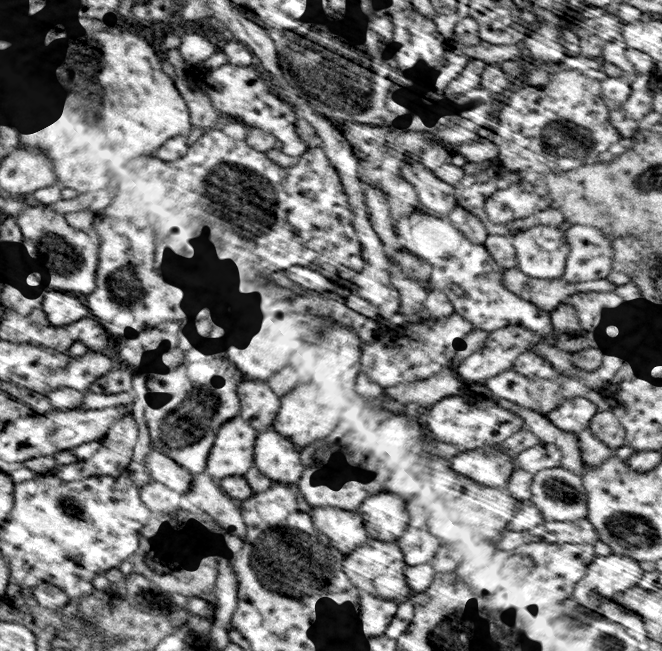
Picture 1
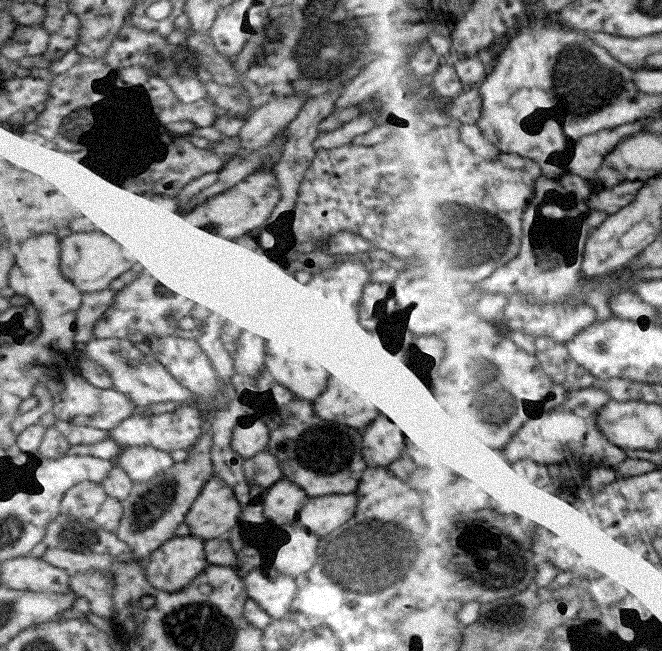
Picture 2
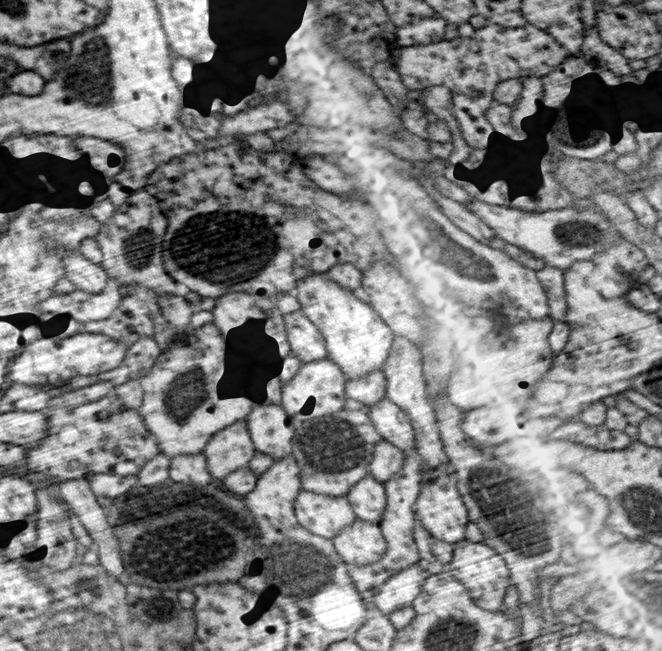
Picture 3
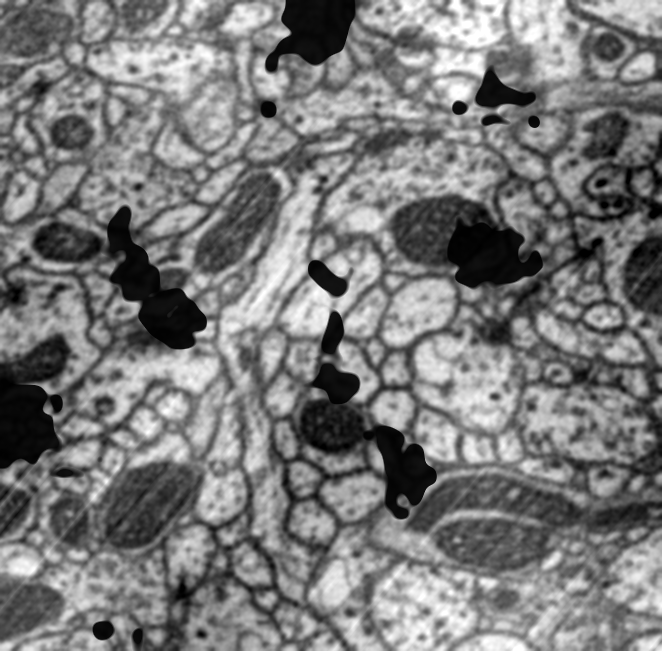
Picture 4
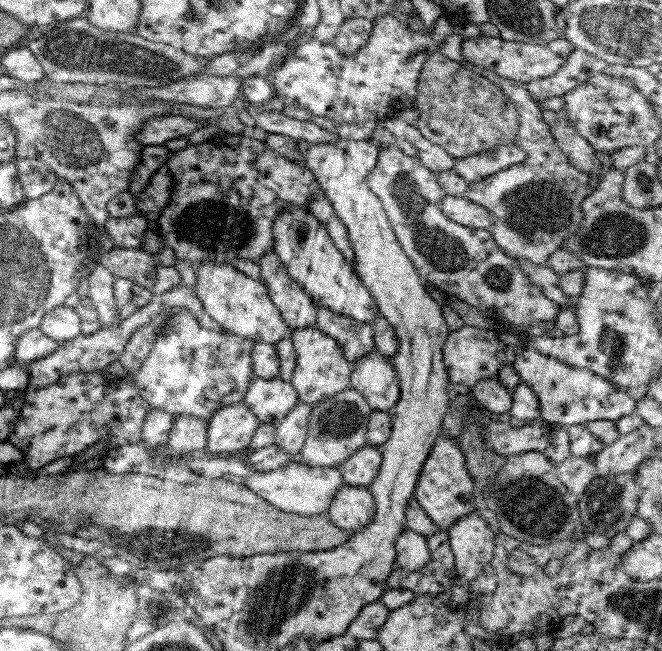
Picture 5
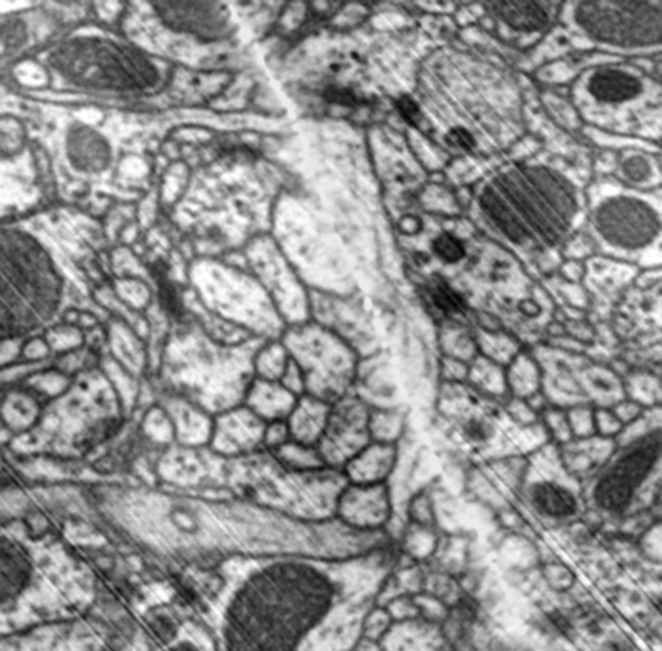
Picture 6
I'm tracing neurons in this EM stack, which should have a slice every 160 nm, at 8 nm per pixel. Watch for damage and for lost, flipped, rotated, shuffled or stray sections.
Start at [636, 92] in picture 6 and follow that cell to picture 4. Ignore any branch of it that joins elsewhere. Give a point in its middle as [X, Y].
[69, 117]

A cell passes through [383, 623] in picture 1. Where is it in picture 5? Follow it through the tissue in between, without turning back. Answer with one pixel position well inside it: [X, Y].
[412, 551]

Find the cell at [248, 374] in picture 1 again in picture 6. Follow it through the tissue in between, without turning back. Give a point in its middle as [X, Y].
[234, 295]

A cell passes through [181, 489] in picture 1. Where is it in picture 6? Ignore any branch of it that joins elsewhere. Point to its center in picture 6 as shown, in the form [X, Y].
[69, 426]

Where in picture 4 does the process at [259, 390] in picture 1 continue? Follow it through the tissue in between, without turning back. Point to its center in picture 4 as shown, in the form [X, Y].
[396, 372]

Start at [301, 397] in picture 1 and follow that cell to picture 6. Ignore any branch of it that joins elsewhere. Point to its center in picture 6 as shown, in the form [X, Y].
[327, 366]

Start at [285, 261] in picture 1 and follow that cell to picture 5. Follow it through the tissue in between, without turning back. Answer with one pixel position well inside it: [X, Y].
[225, 196]

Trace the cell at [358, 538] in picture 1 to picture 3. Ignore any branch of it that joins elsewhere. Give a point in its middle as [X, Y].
[326, 516]

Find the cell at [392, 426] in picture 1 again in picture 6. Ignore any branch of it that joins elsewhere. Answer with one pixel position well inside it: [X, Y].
[381, 381]

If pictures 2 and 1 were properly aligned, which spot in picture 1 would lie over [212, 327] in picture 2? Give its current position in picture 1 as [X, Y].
[422, 304]

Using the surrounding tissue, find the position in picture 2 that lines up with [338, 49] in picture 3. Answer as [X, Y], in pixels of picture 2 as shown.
[321, 35]

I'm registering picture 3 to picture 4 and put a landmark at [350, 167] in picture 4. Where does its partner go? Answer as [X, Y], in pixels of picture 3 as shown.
[319, 178]

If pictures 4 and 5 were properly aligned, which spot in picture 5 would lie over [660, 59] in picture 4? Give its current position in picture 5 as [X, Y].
[1, 59]

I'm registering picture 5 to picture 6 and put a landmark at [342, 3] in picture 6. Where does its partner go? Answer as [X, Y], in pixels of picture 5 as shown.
[346, 12]

